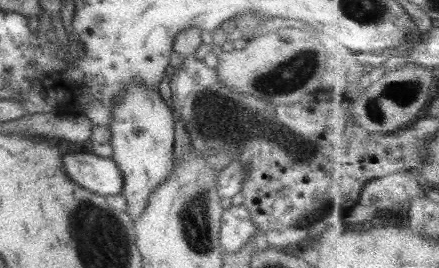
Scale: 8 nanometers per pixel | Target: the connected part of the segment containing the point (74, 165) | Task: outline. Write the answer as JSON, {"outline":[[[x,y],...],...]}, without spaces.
{"outline":[[[73,153],[65,155],[63,170],[67,177],[82,188],[93,193],[119,195],[123,189],[123,176],[112,157],[101,157],[95,153]]]}

